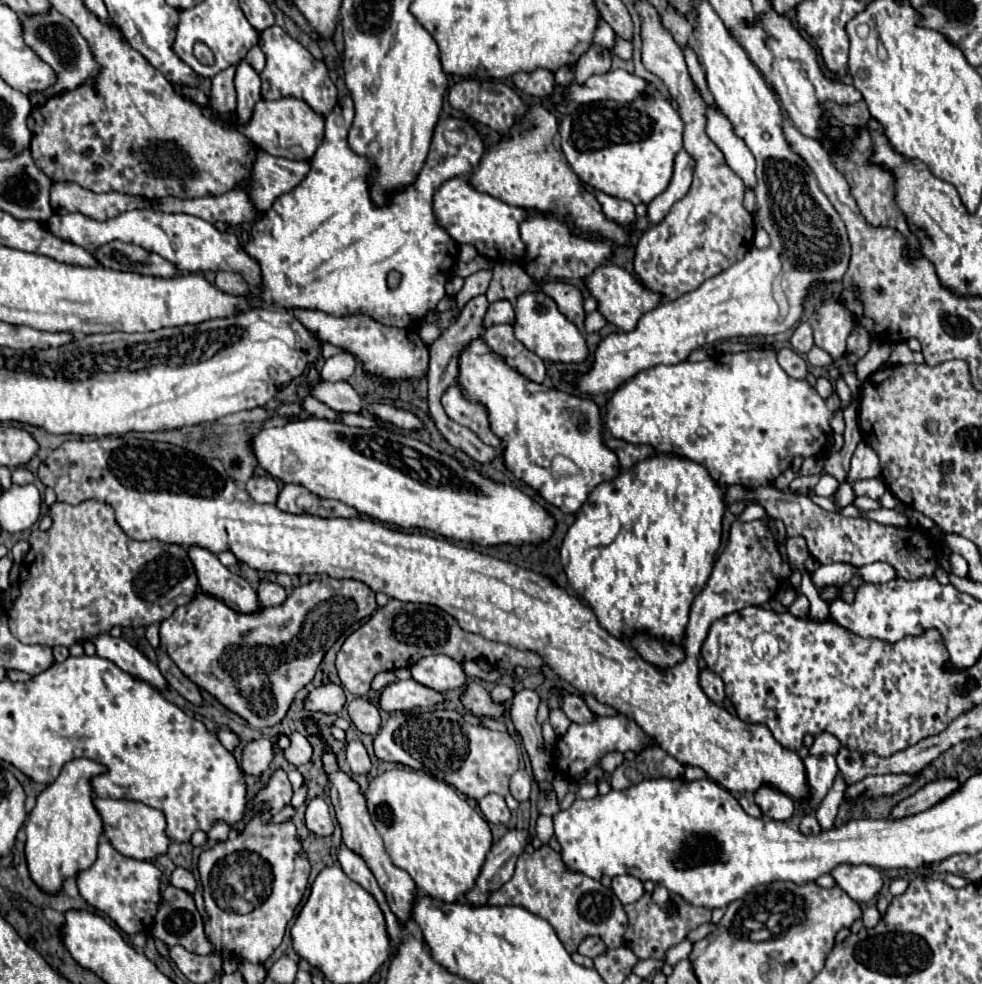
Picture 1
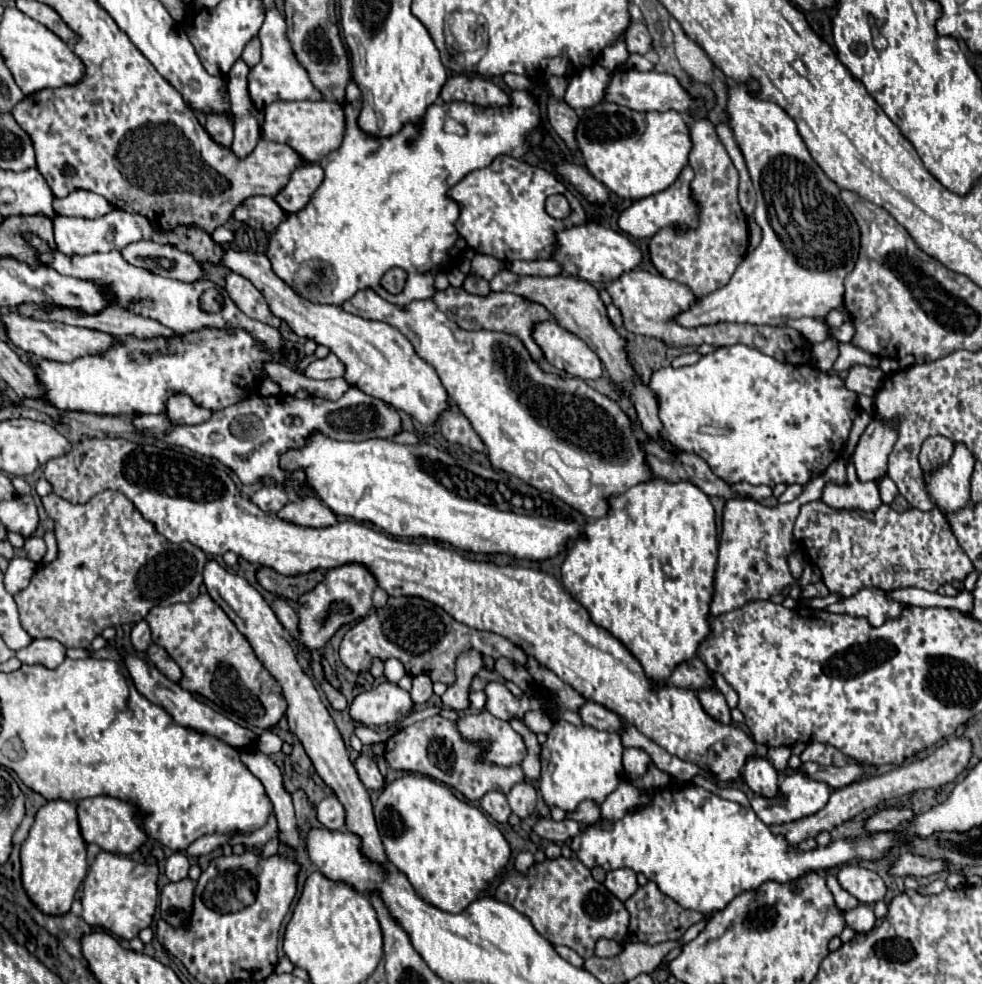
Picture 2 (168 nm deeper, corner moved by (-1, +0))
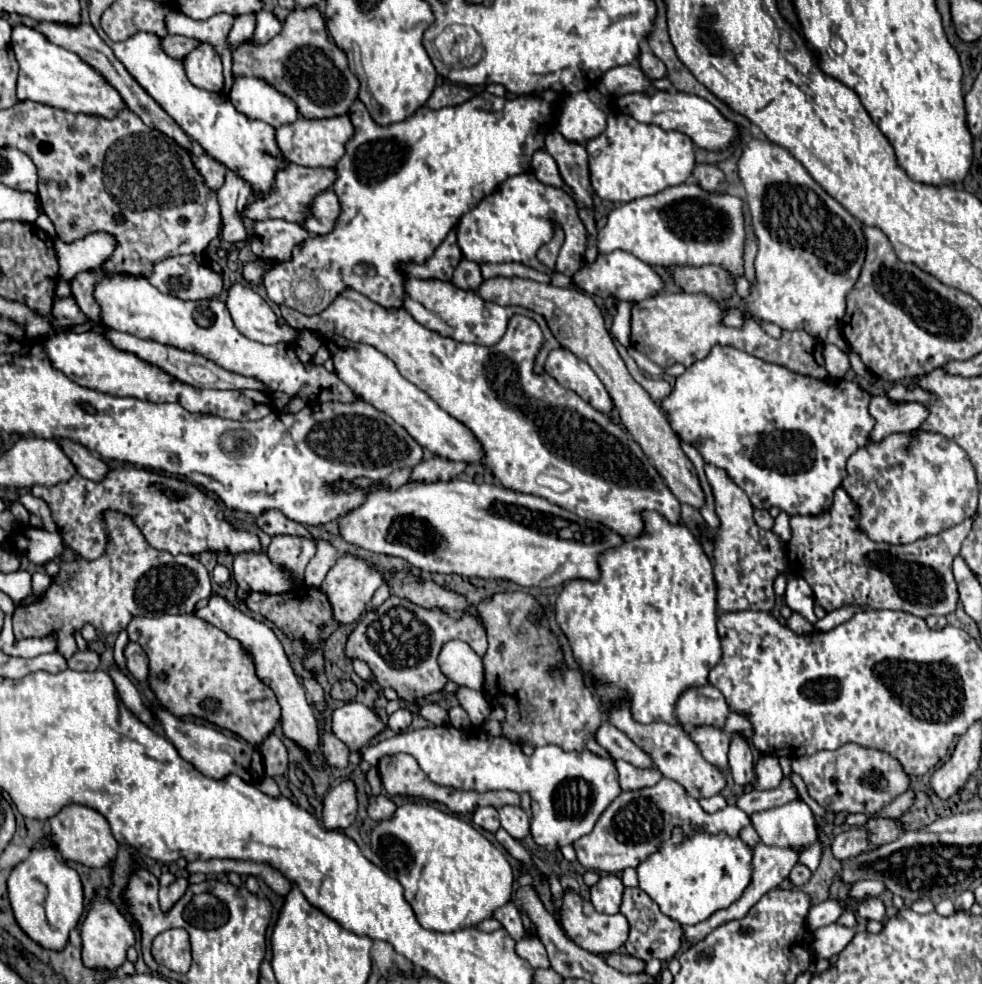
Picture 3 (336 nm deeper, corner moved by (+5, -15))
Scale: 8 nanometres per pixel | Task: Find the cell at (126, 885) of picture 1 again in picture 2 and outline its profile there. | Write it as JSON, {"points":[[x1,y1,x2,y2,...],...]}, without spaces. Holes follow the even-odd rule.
{"points":[[100,851,84,879,82,905,84,921,92,927,108,929,120,939,134,939,144,927,152,925,158,903,158,865,136,863,128,857]]}

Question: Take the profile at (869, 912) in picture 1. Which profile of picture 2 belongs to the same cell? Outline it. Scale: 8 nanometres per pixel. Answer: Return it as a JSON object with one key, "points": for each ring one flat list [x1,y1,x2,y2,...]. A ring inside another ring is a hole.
{"points":[[858,905,856,909,846,911,844,917,846,917,846,925,852,927,856,933,868,933,876,923,876,917,870,905]]}

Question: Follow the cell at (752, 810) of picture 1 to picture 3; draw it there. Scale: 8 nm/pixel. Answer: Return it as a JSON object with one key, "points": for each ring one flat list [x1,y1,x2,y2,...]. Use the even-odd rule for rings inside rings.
{"points":[[802,800,756,812,750,818,758,836,768,846,792,848,796,852,802,852,818,840,814,814]]}

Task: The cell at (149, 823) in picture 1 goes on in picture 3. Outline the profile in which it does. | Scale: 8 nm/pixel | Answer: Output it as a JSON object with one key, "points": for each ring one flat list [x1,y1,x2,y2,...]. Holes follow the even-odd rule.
{"points":[[70,804,70,806,64,806,48,822,50,822,48,838,64,860,72,860,72,862,80,862,84,866,100,868,116,856,118,842,114,840,106,818,100,812,96,812,94,808,88,808,82,804]]}

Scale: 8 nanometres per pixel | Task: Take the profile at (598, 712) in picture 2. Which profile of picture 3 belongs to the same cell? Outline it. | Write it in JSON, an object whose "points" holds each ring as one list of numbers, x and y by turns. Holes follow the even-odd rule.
{"points":[[608,720,602,722,602,726,596,732,596,742,610,752,612,758,616,760,626,760,634,764,636,768,654,768,652,758,648,752,638,748,622,730,612,726]]}

